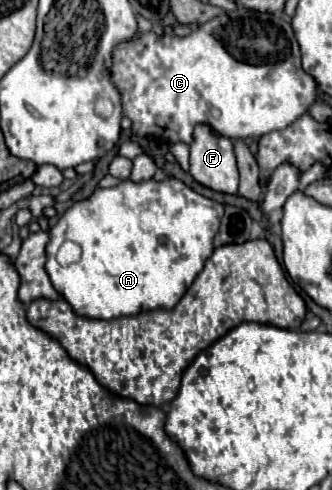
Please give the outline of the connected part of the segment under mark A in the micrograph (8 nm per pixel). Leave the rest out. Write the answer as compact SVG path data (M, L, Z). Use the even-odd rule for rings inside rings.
M172 176L162 182L156 182L154 178L132 182L128 178L112 188L96 188L92 196L68 208L60 216L58 224L50 228L46 272L54 288L70 302L76 314L86 318L112 320L118 316L132 316L142 310L174 308L202 270L206 258L210 258L214 252L212 242L218 232L222 214L224 206L220 202L194 192L182 180ZM64 240L72 240L82 246L80 262L70 266L60 266L56 262L56 252Z

